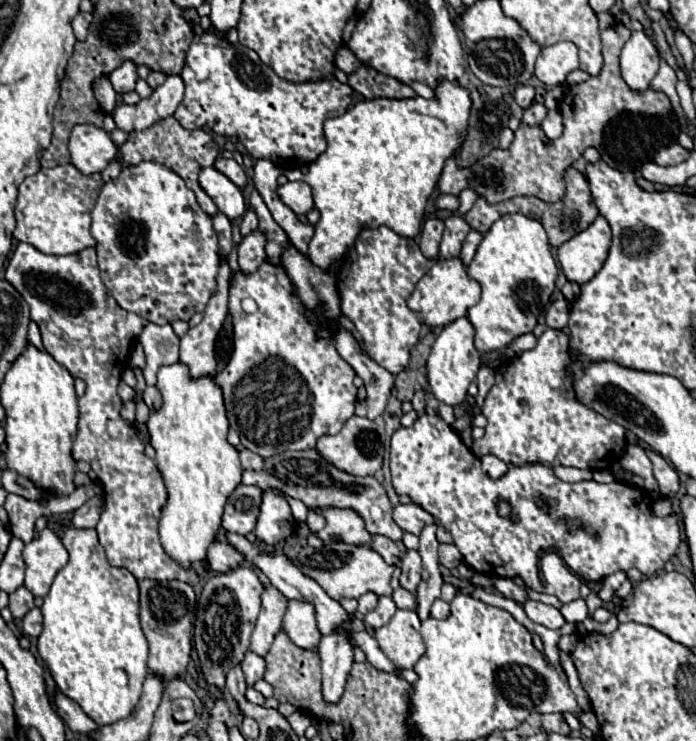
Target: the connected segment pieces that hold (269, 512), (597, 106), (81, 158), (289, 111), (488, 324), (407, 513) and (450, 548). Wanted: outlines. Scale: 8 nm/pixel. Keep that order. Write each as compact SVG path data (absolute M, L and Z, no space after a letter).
M264 492L262 494L262 504L260 504L260 516L256 522L256 536L264 540L266 544L274 544L286 536L290 536L296 528L296 520L290 512L290 506L284 496L274 494L274 492Z
M614 24L602 32L602 52L604 52L604 66L602 72L596 78L590 78L582 84L570 87L559 102L559 110L562 111L564 130L560 138L550 140L540 126L526 126L520 124L520 128L514 132L514 142L508 150L492 150L488 156L484 156L480 162L462 168L456 164L453 156L446 162L438 190L440 194L452 194L458 196L462 190L472 188L480 198L484 198L490 204L504 202L514 196L536 196L548 204L558 202L564 196L564 174L572 162L576 162L586 148L594 146L600 148L602 136L606 132L608 120L614 116L628 112L628 102L638 102L636 112L646 116L670 116L672 106L664 92L658 90L632 90L622 80L620 74L620 50L630 38L632 30L624 24Z
M76 124L68 140L72 164L82 174L102 172L112 158L118 156L118 146L104 128L92 124Z
M210 32L194 34L186 66L180 74L186 84L186 94L182 104L176 108L174 118L186 130L192 128L212 128L222 136L236 136L254 158L272 160L280 168L300 168L314 162L326 150L324 138L324 120L344 114L352 104L352 88L348 84L334 80L308 80L308 82L290 82L274 74L254 50L250 48L224 48L220 44L210 44Z
M524 214L500 216L484 234L482 244L468 266L468 276L482 286L480 302L468 310L468 320L476 332L474 344L482 354L500 350L518 336L532 332L550 300L558 276L544 226Z
M398 504L394 508L394 522L404 530L404 532L412 532L412 534L420 534L420 530L434 522L434 518L422 510L418 504Z
M440 544L438 560L440 560L440 564L444 568L454 570L454 568L458 568L462 564L462 554L460 554L460 550L454 544Z

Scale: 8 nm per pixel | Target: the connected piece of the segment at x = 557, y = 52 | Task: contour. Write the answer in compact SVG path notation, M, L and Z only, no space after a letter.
M558 42L544 48L536 60L536 78L546 86L558 86L578 68L578 48L572 42Z

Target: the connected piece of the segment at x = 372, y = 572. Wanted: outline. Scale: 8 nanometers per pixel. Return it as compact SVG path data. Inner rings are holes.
M336 542L330 546L322 546L320 550L312 546L302 546L292 562L310 578L314 578L330 598L360 598L366 592L374 592L378 596L392 596L396 588L400 588L400 568L386 564L380 554L368 550L364 546L352 546L346 542Z

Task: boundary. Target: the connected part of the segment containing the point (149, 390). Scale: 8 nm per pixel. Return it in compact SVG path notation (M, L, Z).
M146 386L146 390L144 390L144 402L148 404L148 408L156 408L156 406L160 406L162 396L160 396L160 392L158 392L156 386Z

